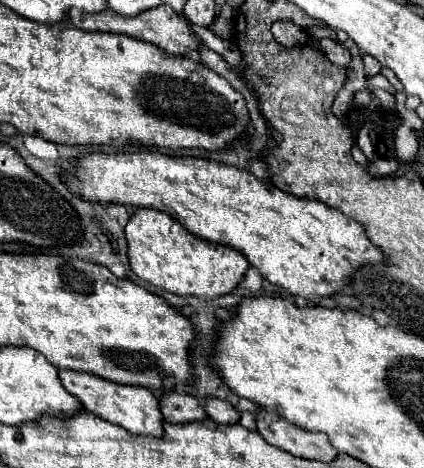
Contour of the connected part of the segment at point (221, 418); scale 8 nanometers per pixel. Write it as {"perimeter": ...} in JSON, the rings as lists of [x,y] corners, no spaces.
{"perimeter":[[[206,398],[206,410],[210,410],[210,418],[218,424],[236,424],[238,412],[218,398]]]}

